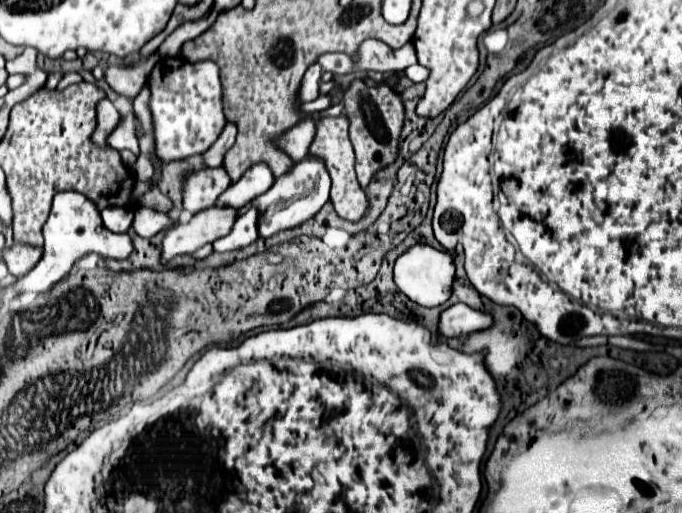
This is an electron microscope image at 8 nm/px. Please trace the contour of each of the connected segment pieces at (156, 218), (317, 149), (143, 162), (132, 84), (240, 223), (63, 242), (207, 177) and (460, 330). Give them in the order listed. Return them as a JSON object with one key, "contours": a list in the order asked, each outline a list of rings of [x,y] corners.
{"contours":[[[[137,208],[135,210],[135,220],[133,220],[133,228],[139,236],[143,238],[151,238],[155,236],[159,230],[163,228],[169,228],[173,222],[161,214],[161,212],[155,212],[151,208]]],[[[339,116],[339,118],[321,118],[317,120],[317,134],[315,140],[311,144],[309,154],[315,154],[319,158],[323,158],[323,162],[327,164],[327,170],[331,174],[333,180],[333,188],[331,188],[331,202],[335,206],[335,212],[345,218],[345,220],[359,220],[365,216],[367,208],[369,208],[369,200],[363,192],[363,188],[357,182],[355,176],[355,156],[353,156],[353,146],[349,140],[349,120]]],[[[141,152],[137,158],[137,164],[131,166],[135,180],[149,180],[153,176],[153,164],[149,164],[149,154]]],[[[151,54],[149,58],[141,60],[135,66],[107,66],[105,80],[123,96],[137,96],[141,86],[145,84],[147,76],[151,74],[151,68],[159,62],[157,54]]],[[[249,208],[245,214],[241,214],[237,218],[233,230],[227,236],[213,242],[213,248],[217,252],[229,252],[229,250],[237,250],[241,246],[247,246],[247,244],[255,242],[257,236],[259,236],[257,216],[259,216],[259,212],[255,212],[255,208]]],[[[75,190],[58,192],[54,196],[49,217],[43,226],[43,240],[45,240],[43,256],[39,264],[35,264],[35,268],[15,284],[15,290],[19,294],[47,292],[55,282],[59,282],[69,274],[69,270],[81,256],[89,252],[97,252],[105,258],[127,258],[133,250],[131,238],[127,234],[115,234],[107,230],[101,222],[97,204]]],[[[201,168],[199,172],[191,172],[183,180],[183,208],[189,212],[199,212],[211,208],[219,194],[227,190],[231,178],[225,168]]],[[[453,304],[439,314],[439,336],[459,338],[485,330],[493,324],[493,318],[485,312],[473,310],[467,304]]]]}

